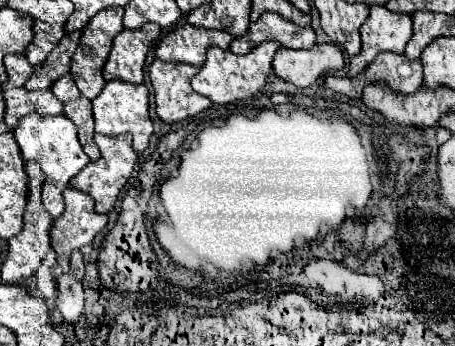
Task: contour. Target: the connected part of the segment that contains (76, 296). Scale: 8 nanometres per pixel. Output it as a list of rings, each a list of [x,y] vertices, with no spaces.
[[[74,250],[70,258],[70,272],[60,274],[56,280],[58,284],[56,310],[62,314],[64,322],[74,322],[82,314],[82,306],[84,306],[82,278],[84,278],[84,260],[82,254]]]

